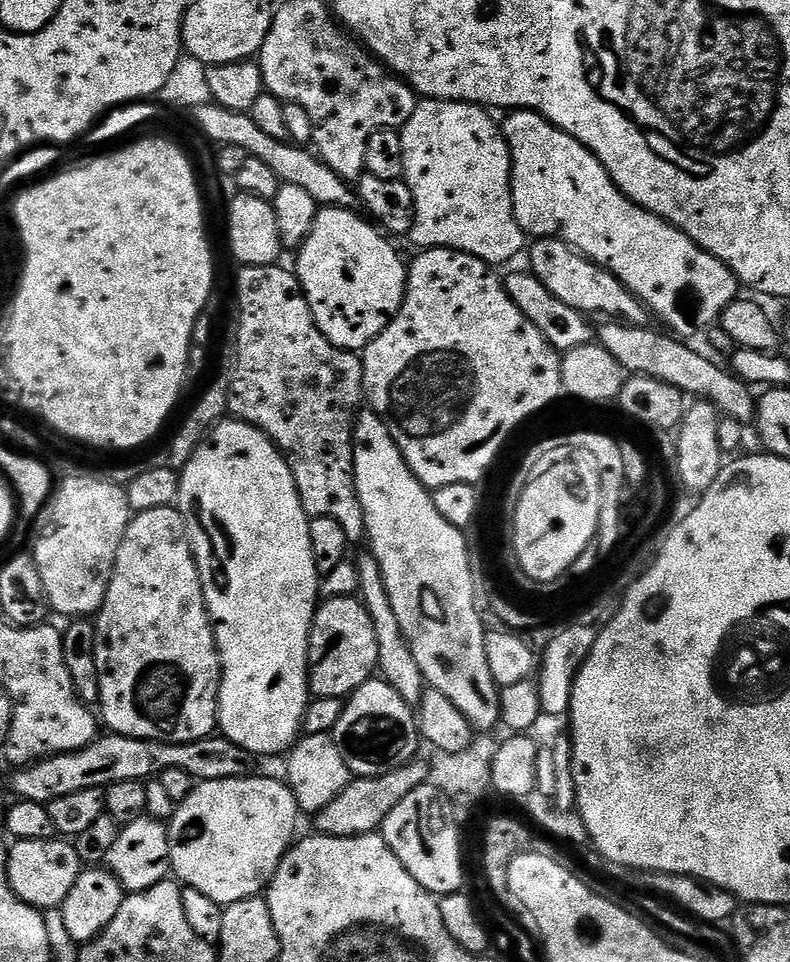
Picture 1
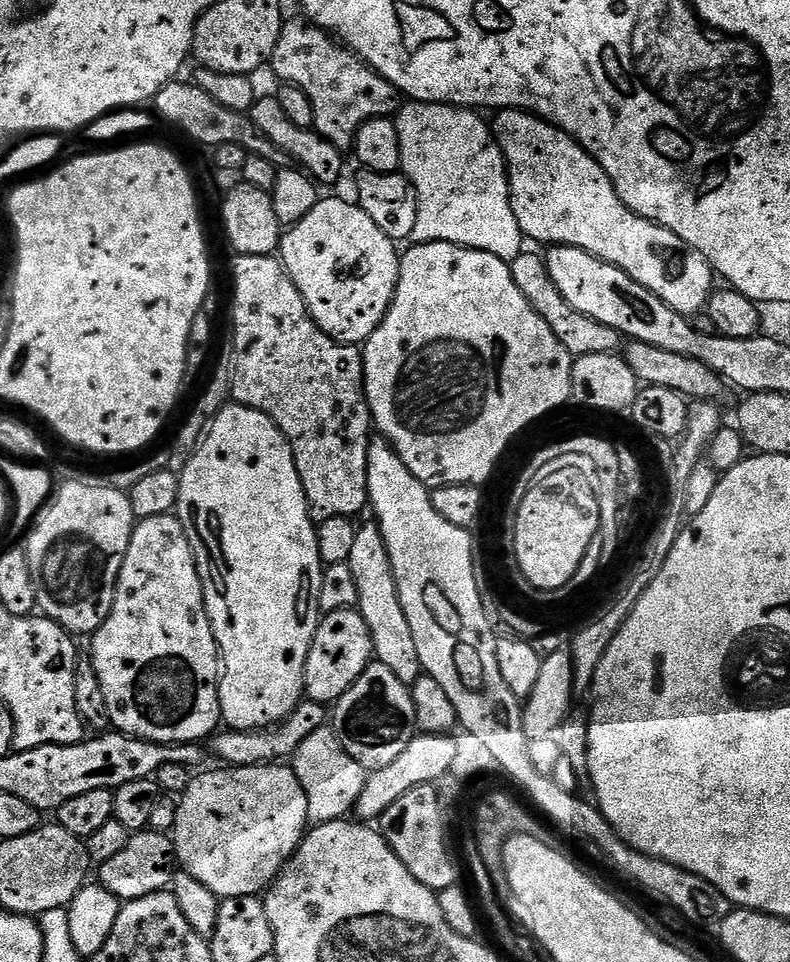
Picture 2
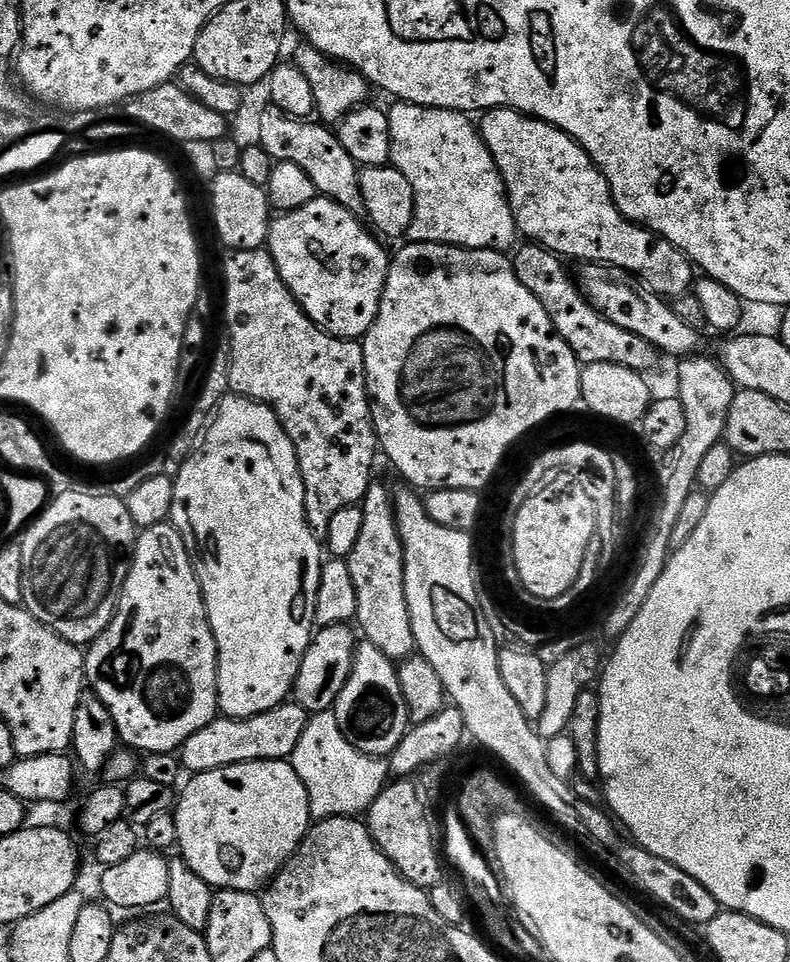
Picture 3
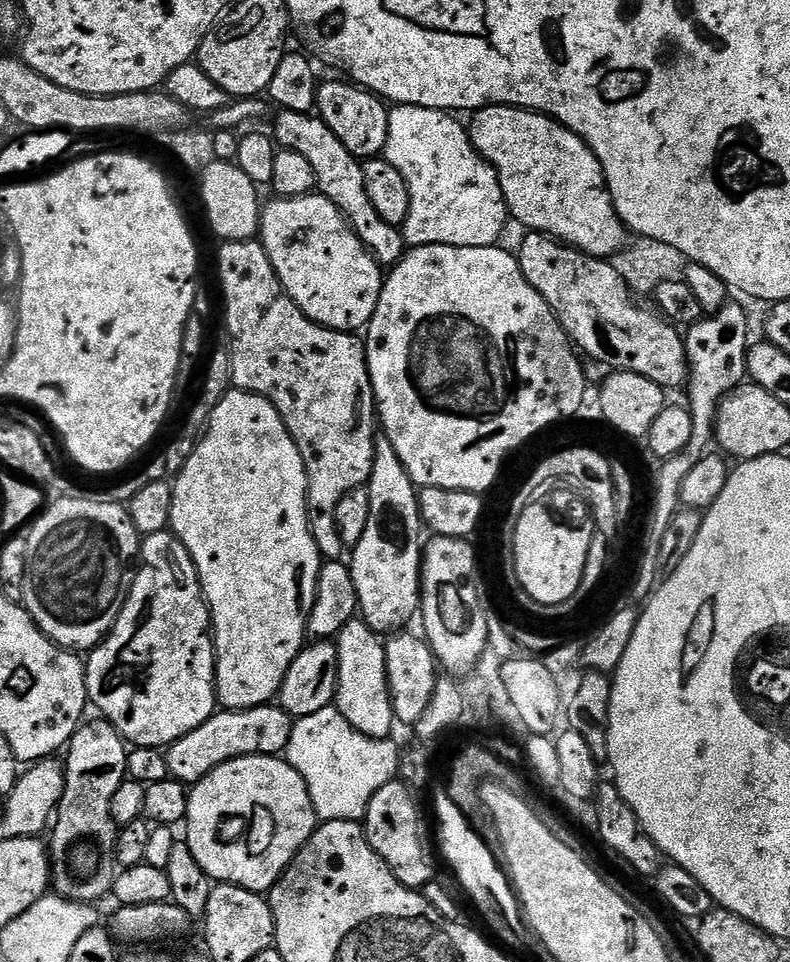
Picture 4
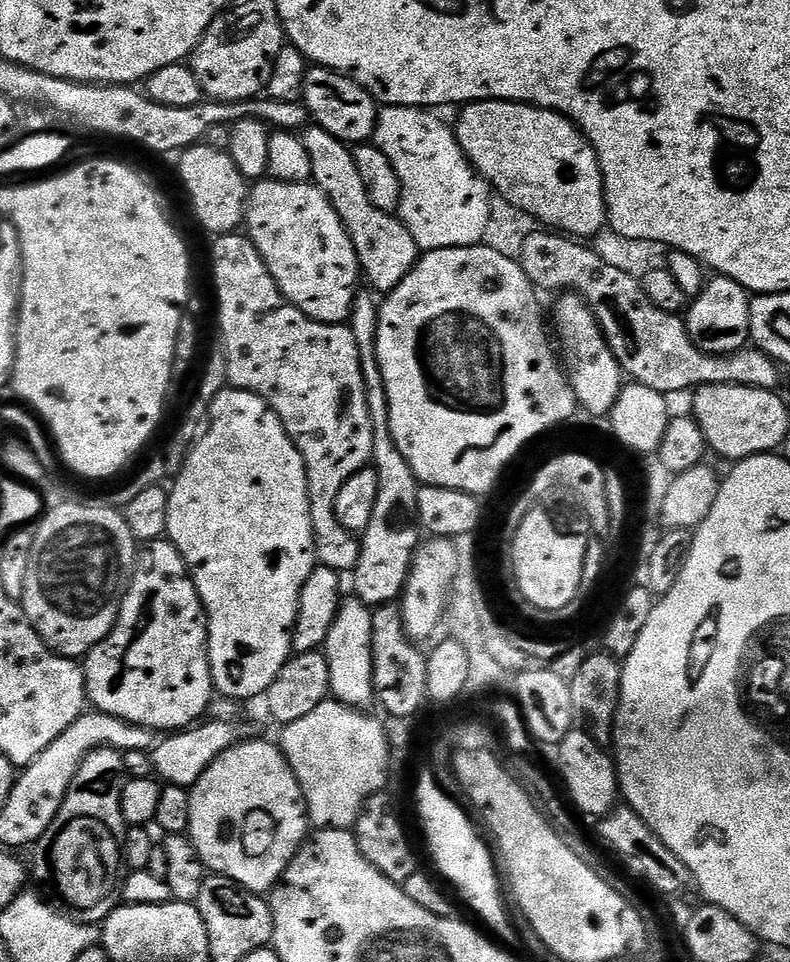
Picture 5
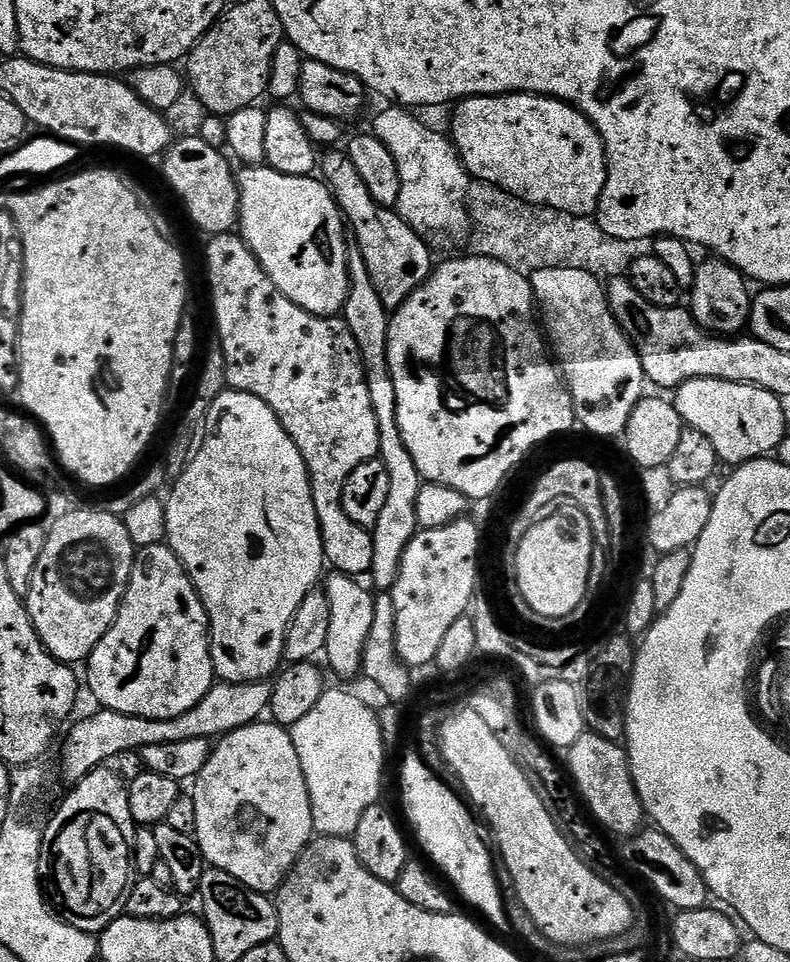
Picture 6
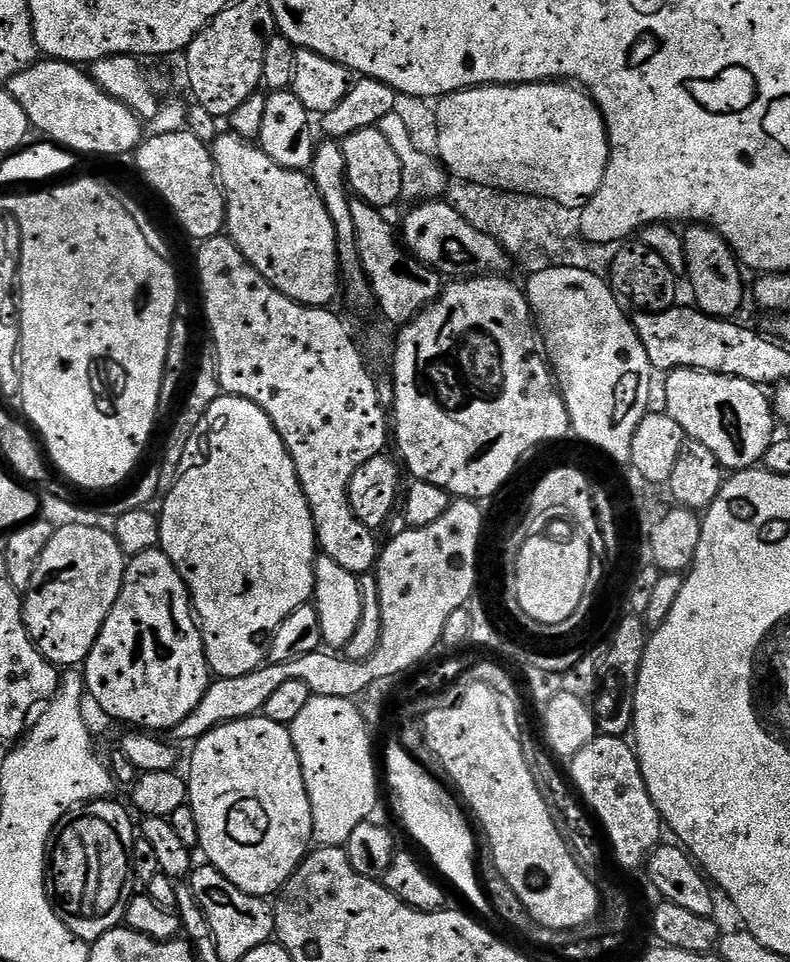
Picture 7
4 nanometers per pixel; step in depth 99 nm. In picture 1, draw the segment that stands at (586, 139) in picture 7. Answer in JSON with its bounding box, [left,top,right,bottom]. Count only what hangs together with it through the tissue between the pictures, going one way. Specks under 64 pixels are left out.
[502,110,738,338]

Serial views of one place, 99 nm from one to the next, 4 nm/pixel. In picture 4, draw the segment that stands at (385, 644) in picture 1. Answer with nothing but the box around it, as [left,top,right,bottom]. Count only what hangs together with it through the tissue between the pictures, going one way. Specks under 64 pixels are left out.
[350,434,422,634]

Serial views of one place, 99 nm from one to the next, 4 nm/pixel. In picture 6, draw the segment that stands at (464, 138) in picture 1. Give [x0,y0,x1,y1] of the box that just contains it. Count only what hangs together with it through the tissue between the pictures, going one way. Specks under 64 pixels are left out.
[371,106,470,238]

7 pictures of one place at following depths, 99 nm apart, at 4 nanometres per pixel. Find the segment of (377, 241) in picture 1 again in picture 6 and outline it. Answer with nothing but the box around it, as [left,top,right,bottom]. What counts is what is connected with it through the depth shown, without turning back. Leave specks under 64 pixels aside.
[238,166,348,317]

